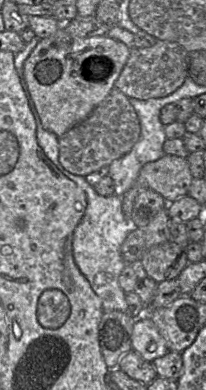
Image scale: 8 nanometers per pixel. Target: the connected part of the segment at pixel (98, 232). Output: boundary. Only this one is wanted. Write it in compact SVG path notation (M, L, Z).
M29 98L29 107L36 121L36 136L39 146L57 169L81 188L87 197L84 215L73 233L72 250L74 261L90 283L93 291L101 299L103 311L119 310L128 313L125 292L120 287L118 278L126 265L121 256L120 248L132 229L132 224L123 214L122 200L116 195L99 195L83 176L67 171L59 161L59 136L43 127L31 98Z

